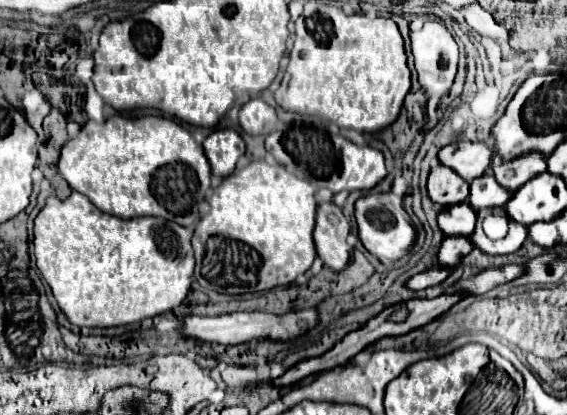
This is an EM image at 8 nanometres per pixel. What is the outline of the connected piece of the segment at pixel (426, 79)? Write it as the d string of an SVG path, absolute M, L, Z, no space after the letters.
M426 21L422 29L416 29L410 33L412 41L412 53L414 53L414 65L418 71L418 81L426 95L434 101L442 99L450 87L452 87L452 61L458 61L458 45L452 37L452 33L440 23L440 21Z

